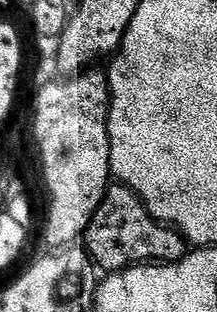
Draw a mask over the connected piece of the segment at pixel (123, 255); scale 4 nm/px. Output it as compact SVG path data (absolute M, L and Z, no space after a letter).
M114 184L87 224L84 233L85 253L89 254L95 267L106 272L125 270L127 266L178 262L188 253L188 243L177 229L154 219L145 202L128 186Z

